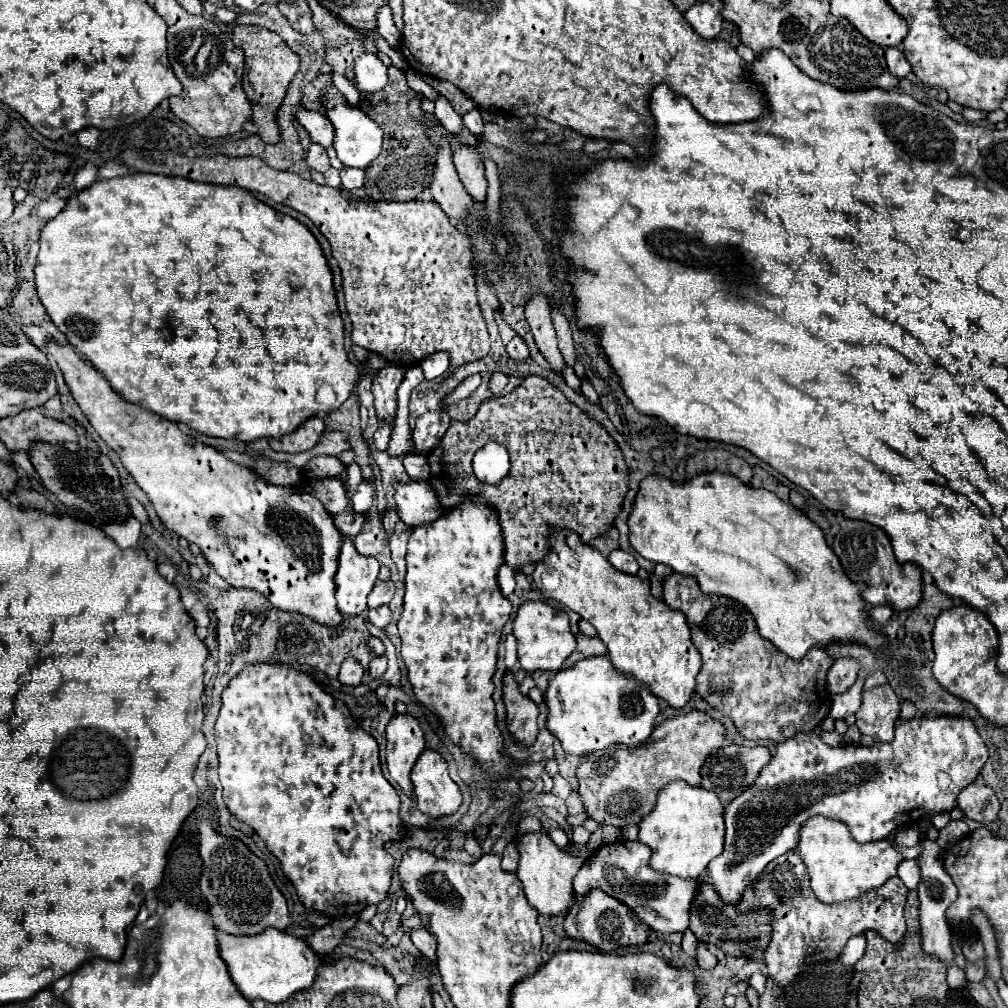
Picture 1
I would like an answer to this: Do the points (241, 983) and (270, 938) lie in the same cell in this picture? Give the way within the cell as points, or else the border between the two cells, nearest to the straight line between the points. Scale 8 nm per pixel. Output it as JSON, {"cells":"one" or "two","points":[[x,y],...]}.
{"cells":"one","points":[[256,964]]}

